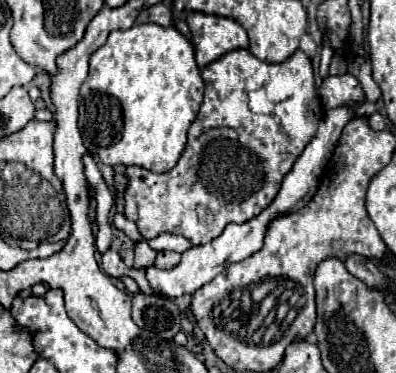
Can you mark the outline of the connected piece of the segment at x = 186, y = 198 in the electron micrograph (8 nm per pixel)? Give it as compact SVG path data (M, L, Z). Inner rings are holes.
M242 48L232 50L232 52L224 54L222 58L218 58L216 62L202 68L202 80L206 84L204 102L202 102L202 108L200 108L196 120L192 122L192 126L188 130L188 144L186 144L186 150L182 152L178 164L170 172L164 172L164 174L140 172L140 166L128 166L128 170L126 170L130 186L126 190L126 212L124 214L126 214L126 218L136 222L140 234L146 238L156 238L158 234L168 232L168 234L184 236L192 244L206 244L208 240L216 238L224 230L226 224L230 224L230 222L242 224L242 222L252 220L254 216L258 216L276 198L284 174L292 168L294 160L300 156L300 152L306 148L306 144L314 138L316 128L318 128L316 120L318 118L322 120L324 117L322 104L318 102L312 64L302 50L294 52L286 62L280 62L280 64L262 62L256 56L252 56L248 50L242 50ZM260 88L266 92L266 98L270 98L272 102L278 102L272 113L273 118L260 116L258 112L252 112L248 108L248 92L254 92ZM296 94L302 94L302 98L306 100L304 112L310 112L308 116L310 118L316 116L316 118L308 120L310 126L304 126L302 136L294 134L290 138L280 128L280 124L284 124L284 106L288 110L288 102L282 102L282 100L288 100ZM230 140L242 144L256 156L230 156Z

